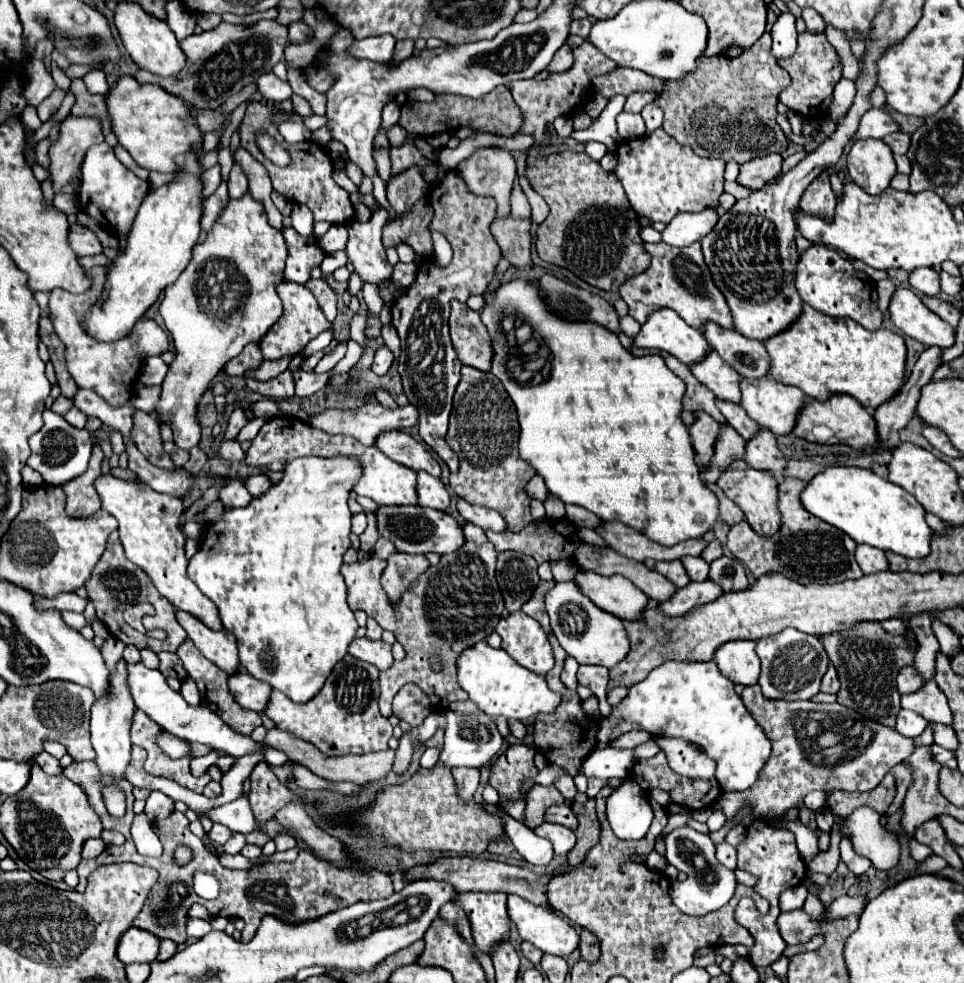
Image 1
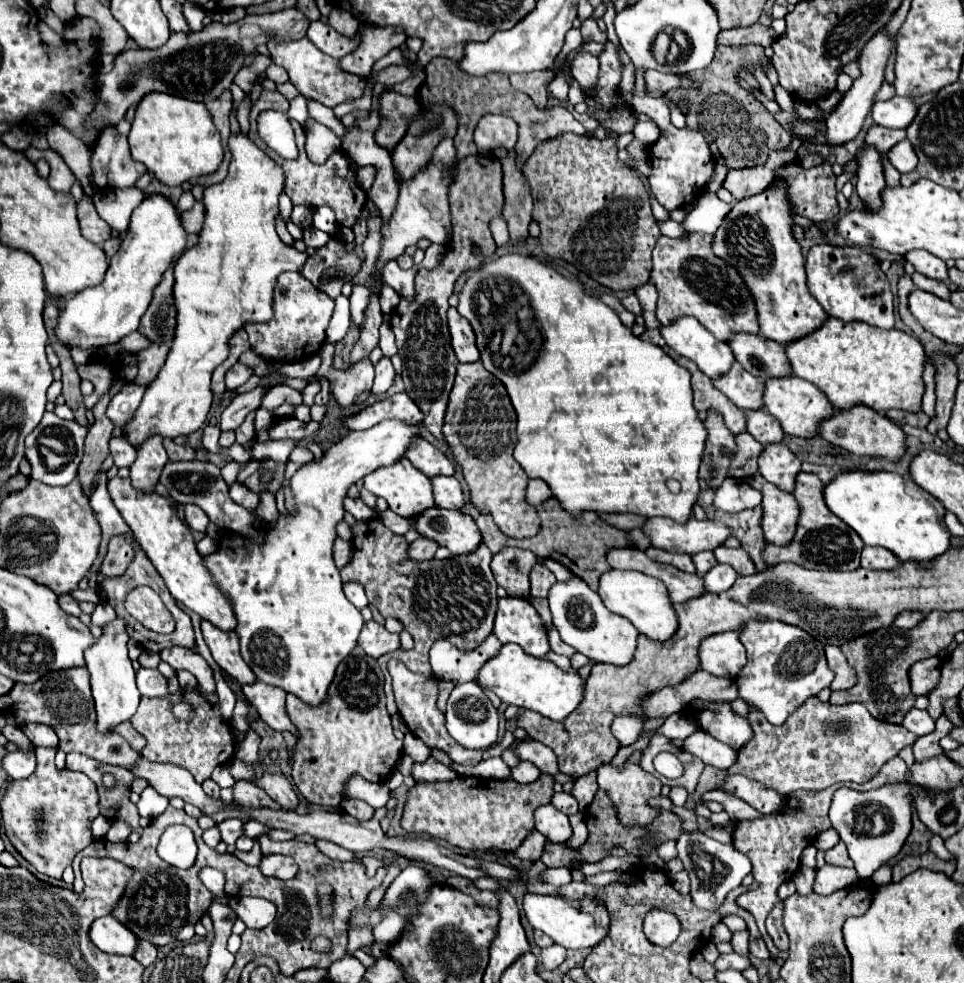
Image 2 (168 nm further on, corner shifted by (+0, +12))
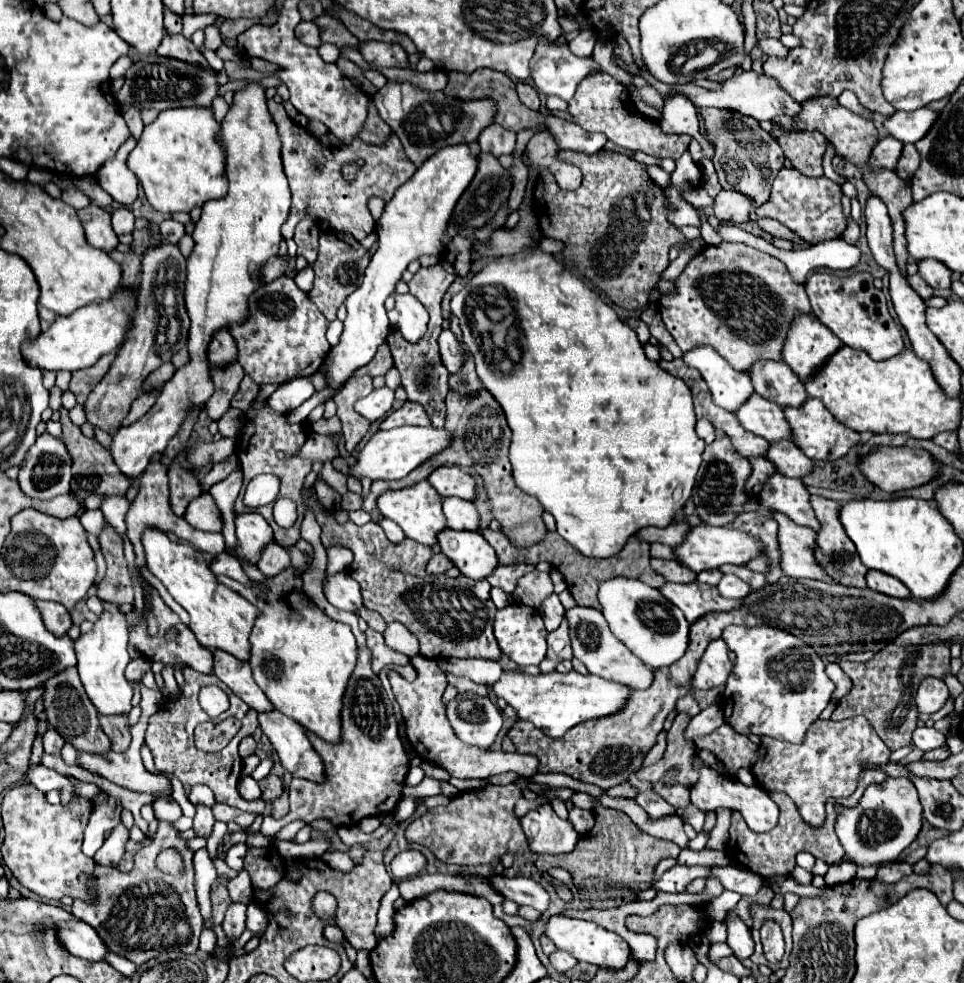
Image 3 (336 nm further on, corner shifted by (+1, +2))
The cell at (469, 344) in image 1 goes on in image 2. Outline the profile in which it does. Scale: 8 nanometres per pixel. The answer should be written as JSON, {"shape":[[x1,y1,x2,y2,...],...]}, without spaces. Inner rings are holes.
{"shape":[[452,306,448,310,448,326,452,336,452,348,460,362,478,362,480,352,476,348,476,334,470,326,470,322,460,316,460,312]]}

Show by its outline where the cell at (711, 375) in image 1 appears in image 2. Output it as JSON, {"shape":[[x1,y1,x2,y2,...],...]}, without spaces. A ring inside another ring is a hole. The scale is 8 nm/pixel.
{"shape":[[734,360,730,370,722,374,720,378,714,378,712,384,728,396,738,408,762,408,762,384,764,380,758,380,758,376,752,376]]}

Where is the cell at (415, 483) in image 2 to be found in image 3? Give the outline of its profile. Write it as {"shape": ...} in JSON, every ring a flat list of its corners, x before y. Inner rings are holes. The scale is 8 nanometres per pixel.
{"shape":[[419,482,411,488,403,488,401,492,397,490,397,492,383,494,377,500,381,516,397,522,403,528,407,538,411,538,419,544,425,544,425,546,435,546,437,544,437,534,447,528,447,520,443,516,441,504,443,504,443,498,439,496,439,492,429,482]]}

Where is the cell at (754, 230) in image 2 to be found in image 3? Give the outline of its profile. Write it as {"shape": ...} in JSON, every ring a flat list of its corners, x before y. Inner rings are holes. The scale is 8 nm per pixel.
{"shape":[[801,316,789,330,783,360,801,380,809,380,841,346,843,342,817,318]]}

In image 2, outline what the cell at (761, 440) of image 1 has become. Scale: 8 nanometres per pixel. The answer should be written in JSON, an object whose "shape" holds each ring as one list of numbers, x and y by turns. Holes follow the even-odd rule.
{"shape":[[782,442,766,444,762,454,758,456,760,474,786,492,792,492,800,464,800,458]]}

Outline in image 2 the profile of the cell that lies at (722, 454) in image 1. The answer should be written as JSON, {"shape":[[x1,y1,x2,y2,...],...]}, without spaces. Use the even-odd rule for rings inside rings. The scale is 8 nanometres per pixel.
{"shape":[[748,432,736,434,734,442,736,442,736,450,730,454,728,476,742,480,742,478,758,472,756,458,762,452,762,444,756,442]]}

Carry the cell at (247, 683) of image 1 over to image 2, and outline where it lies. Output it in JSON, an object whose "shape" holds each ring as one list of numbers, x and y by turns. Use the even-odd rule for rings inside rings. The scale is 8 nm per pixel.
{"shape":[[260,680,252,684,242,684,242,692,250,700,250,704,256,706,260,718,274,730,290,730,294,734,294,724,290,718,286,718,286,708,284,708,284,698,286,692,278,686,264,684]]}

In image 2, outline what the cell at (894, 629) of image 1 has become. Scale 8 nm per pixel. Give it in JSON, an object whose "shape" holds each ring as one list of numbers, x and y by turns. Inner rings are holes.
{"shape":[[900,612,898,616,896,616,896,620,894,620,894,626,898,626,898,628,914,628,914,624,918,624,922,620,922,612]]}

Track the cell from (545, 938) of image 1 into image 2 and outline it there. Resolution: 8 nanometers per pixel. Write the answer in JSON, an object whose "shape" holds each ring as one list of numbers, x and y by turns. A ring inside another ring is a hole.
{"shape":[[526,894,524,900,522,900,522,908,524,908,524,914,526,914,532,928,542,930,556,944,560,944,560,946,564,946,568,950,592,948,594,944,598,944,606,936,606,930,596,928,594,918,580,912,576,906,572,906,570,900,556,898,556,896,542,896,542,894]]}

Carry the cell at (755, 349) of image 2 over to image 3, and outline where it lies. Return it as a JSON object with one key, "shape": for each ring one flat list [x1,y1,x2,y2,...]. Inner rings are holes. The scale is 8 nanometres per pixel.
{"shape":[[757,362,749,376,755,392,781,408,797,408,809,398,803,382,785,366,785,362]]}

